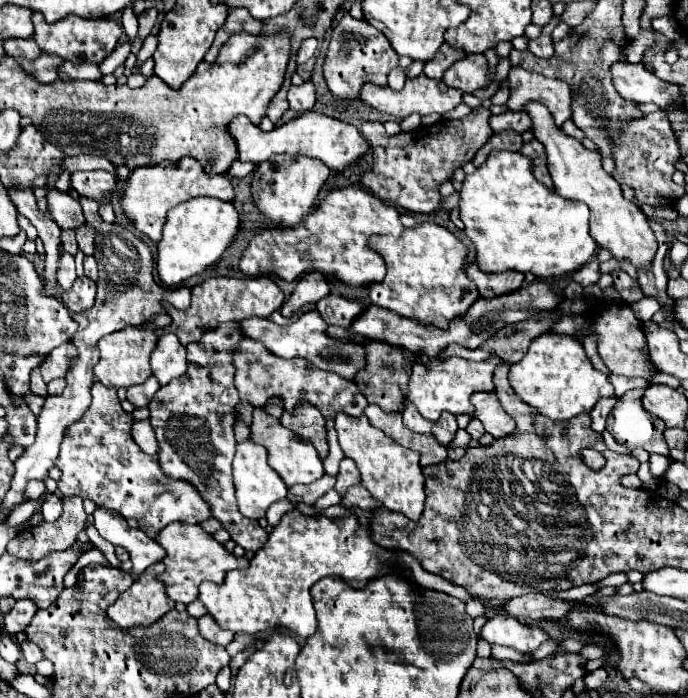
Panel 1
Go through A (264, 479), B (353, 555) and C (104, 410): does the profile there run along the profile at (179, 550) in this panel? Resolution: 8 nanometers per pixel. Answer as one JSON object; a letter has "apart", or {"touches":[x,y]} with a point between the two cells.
{"A":"apart","B":{"touches":[224,578]},"C":{"touches":[173,522]}}

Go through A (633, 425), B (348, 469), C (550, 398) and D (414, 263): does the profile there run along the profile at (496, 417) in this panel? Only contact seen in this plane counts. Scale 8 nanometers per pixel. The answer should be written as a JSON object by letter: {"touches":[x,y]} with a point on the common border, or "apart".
{"A":"apart","B":"apart","C":"apart","D":"apart"}

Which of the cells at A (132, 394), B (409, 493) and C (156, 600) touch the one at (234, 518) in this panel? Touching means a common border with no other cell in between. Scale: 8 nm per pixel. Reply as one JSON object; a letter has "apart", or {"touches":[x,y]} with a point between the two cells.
{"A":{"touches":[153,396]},"B":"apart","C":"apart"}

